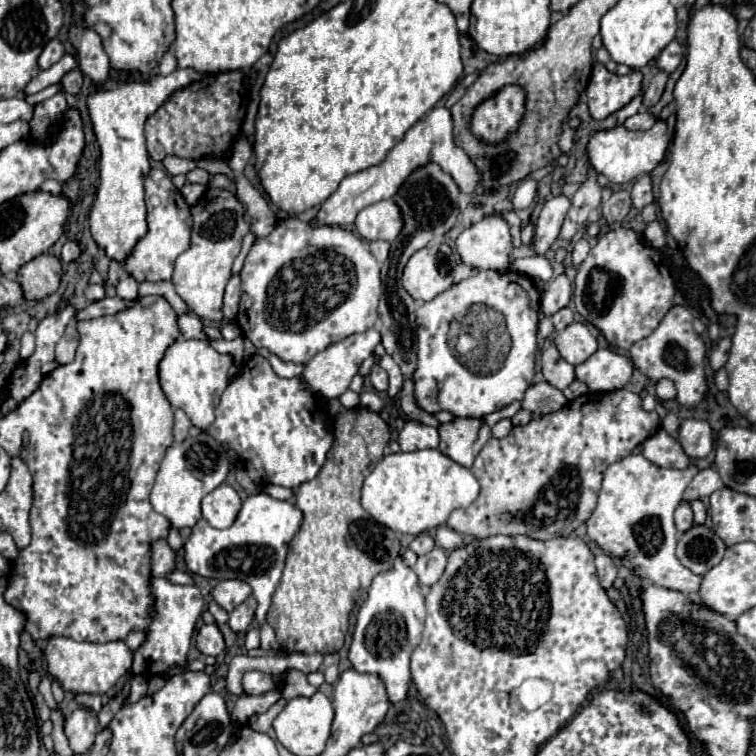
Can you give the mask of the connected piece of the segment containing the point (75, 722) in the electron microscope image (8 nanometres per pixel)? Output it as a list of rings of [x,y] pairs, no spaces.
[[[77,709],[65,719],[65,735],[75,753],[89,753],[97,735],[97,717],[87,709]]]

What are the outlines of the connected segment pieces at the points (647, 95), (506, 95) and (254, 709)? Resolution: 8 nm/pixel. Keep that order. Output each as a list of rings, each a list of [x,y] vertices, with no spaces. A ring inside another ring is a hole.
[[[659,71],[653,79],[651,79],[651,83],[649,83],[649,87],[645,89],[645,93],[643,93],[643,107],[653,107],[659,99],[661,99],[661,95],[663,95],[663,89],[665,89],[665,83],[667,83],[667,73],[665,71]]]
[[[505,85],[493,97],[489,97],[481,105],[477,105],[477,109],[473,111],[473,117],[471,117],[471,131],[483,143],[489,143],[489,145],[501,143],[511,133],[515,133],[519,129],[523,113],[525,113],[525,91],[523,91],[523,87],[519,87],[519,85]]]
[[[275,687],[263,695],[257,695],[257,697],[251,697],[251,695],[241,695],[231,711],[231,719],[233,723],[237,725],[243,725],[247,723],[247,719],[255,713],[263,713],[267,711],[277,699],[281,697],[281,687]]]

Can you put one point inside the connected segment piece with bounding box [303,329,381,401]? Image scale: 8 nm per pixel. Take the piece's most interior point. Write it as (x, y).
(329, 373)

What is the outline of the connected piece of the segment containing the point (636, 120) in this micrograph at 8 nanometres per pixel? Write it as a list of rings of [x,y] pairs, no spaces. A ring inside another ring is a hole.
[[[643,111],[643,113],[637,113],[637,115],[633,115],[633,117],[629,117],[627,121],[625,121],[625,127],[627,129],[651,129],[653,125],[655,125],[655,117],[649,113],[649,111]]]

